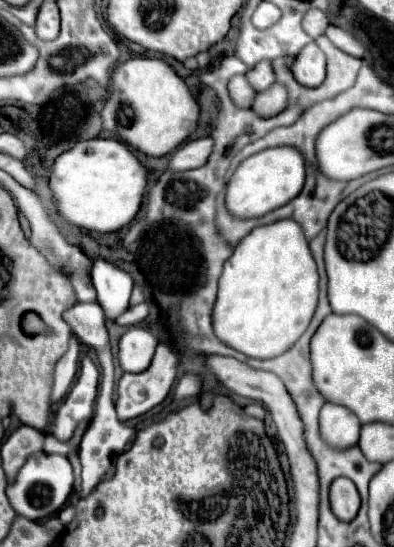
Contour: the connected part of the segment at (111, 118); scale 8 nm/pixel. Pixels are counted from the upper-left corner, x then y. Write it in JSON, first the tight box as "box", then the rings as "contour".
{"box":[100,58,198,156],"contour":[[[130,58],[112,72],[110,96],[100,112],[102,128],[118,134],[146,156],[166,156],[176,150],[198,122],[198,104],[188,86],[160,58]]]}

